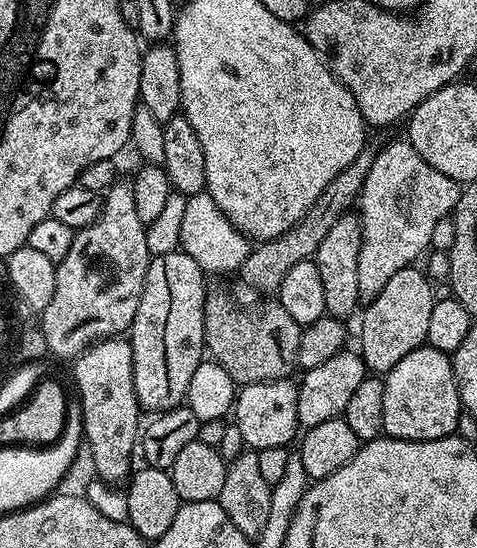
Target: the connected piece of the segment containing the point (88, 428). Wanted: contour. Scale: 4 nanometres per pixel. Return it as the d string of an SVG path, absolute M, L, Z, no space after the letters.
M112 337L95 343L73 363L75 383L79 386L77 398L83 405L83 437L86 446L91 446L91 459L95 462L96 471L94 474L104 483L110 485L122 484L132 474L131 454L134 451L136 454L137 440L141 435L141 422L139 423L141 408L133 389L133 373L129 366L130 354L131 344L126 338Z

